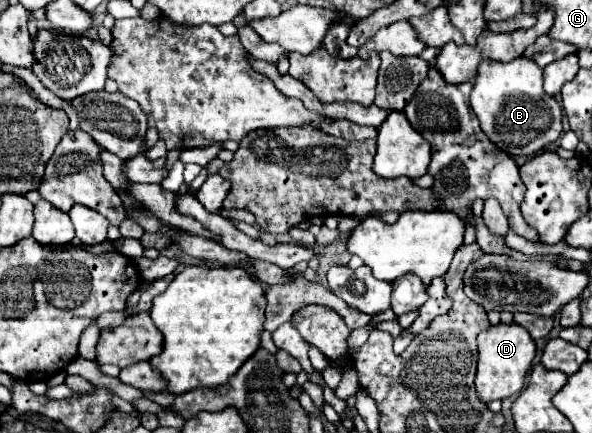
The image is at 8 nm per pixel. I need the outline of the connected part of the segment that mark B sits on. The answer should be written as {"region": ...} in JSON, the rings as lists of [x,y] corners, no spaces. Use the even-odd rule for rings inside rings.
{"region":[[[527,57],[513,63],[481,63],[471,91],[471,109],[475,111],[483,133],[513,157],[529,157],[559,139],[563,125],[561,105],[543,91],[543,69]]]}

